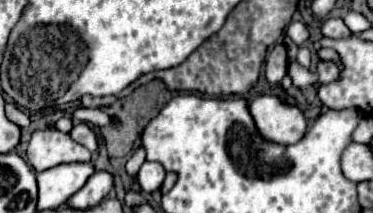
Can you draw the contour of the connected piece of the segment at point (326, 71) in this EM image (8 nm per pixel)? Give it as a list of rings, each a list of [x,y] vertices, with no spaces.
[[[321,60],[321,62],[317,64],[317,76],[319,76],[321,82],[333,82],[333,80],[339,76],[339,64]]]

